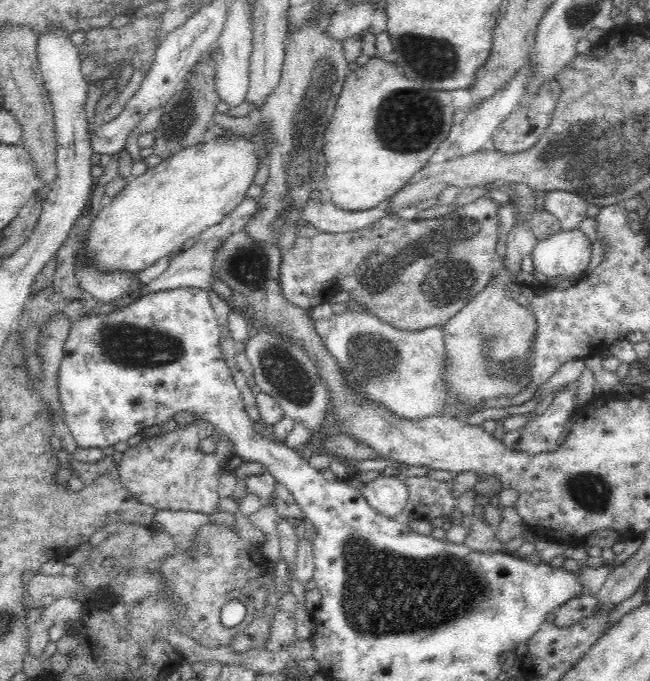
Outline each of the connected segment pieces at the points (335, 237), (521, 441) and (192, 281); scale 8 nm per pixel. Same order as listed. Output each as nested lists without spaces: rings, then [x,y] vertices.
[[[482,197],[434,220],[404,220],[394,214],[352,232],[319,232],[313,238],[298,237],[281,255],[279,288],[283,298],[297,308],[310,310],[337,292],[346,291],[350,300],[362,305],[366,313],[397,330],[416,332],[432,326],[443,328],[505,267],[505,257],[496,253],[498,209],[498,204]]]
[[[577,383],[566,384],[552,394],[552,402],[543,414],[528,420],[528,424],[518,430],[504,433],[502,443],[510,450],[526,454],[554,451],[574,415]]]
[[[254,195],[250,199],[244,199],[240,201],[240,204],[228,212],[220,222],[208,226],[206,230],[197,234],[196,242],[188,248],[184,248],[180,254],[172,257],[169,260],[169,265],[166,270],[156,279],[152,280],[148,284],[136,285],[138,288],[138,295],[148,296],[148,294],[156,294],[160,291],[174,290],[174,288],[193,287],[198,289],[211,288],[212,284],[212,270],[214,255],[219,246],[233,234],[236,234],[240,229],[244,227],[244,224],[248,220],[252,219],[254,212],[258,212],[258,203],[254,199]]]

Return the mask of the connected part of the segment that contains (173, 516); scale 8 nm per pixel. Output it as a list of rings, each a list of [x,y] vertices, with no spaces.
[[[156,510],[152,516],[150,528],[166,531],[176,541],[177,550],[188,550],[196,530],[208,521],[208,516],[201,512],[187,510]]]

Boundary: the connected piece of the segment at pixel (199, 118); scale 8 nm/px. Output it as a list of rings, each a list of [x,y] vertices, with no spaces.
[[[207,55],[204,60],[195,64],[195,67],[187,74],[185,85],[179,89],[174,98],[170,99],[163,107],[163,116],[153,130],[154,144],[152,145],[152,154],[159,156],[161,160],[166,160],[172,154],[179,150],[196,146],[206,140],[209,135],[209,124],[212,114],[215,112],[215,105],[219,102],[217,98],[215,82],[214,59]]]

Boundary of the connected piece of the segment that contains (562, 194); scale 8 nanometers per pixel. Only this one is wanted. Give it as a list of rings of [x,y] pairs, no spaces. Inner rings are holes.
[[[551,190],[539,194],[540,205],[560,221],[560,230],[578,229],[584,220],[587,201],[577,194],[565,190]]]

